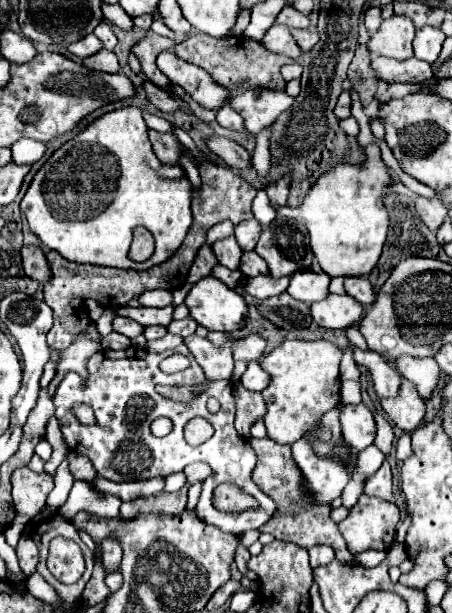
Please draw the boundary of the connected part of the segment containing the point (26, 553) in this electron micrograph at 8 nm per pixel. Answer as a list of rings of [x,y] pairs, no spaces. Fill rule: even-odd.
[[[28,536],[20,538],[20,542],[16,546],[16,554],[18,554],[18,562],[20,562],[22,572],[28,574],[28,576],[34,574],[36,564],[38,564],[38,548]]]

